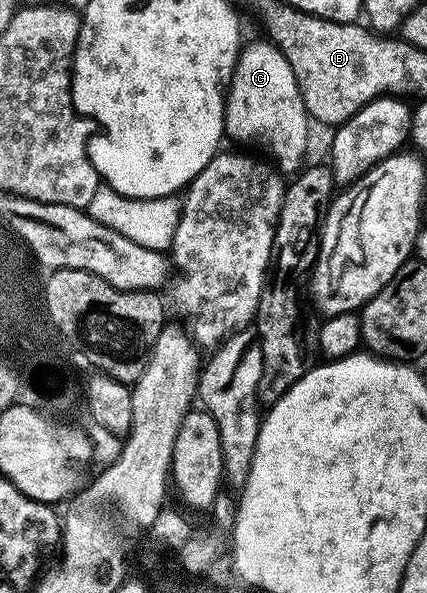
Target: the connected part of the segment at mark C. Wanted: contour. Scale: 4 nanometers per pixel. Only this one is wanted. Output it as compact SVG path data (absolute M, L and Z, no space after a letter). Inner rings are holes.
M246 42L242 46L225 96L225 133L237 142L234 144L256 149L272 160L282 176L292 177L302 170L301 158L309 147L311 120L303 105L295 73L291 73L291 65L287 65L287 57L283 57L273 42L264 42Z

